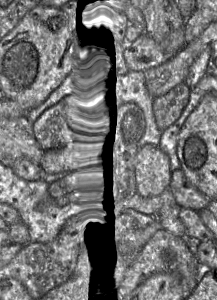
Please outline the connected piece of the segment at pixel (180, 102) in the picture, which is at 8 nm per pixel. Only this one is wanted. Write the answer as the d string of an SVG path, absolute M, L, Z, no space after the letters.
M181 83L165 95L154 98L153 113L157 126L161 131L174 124L181 116L189 102L191 88Z

